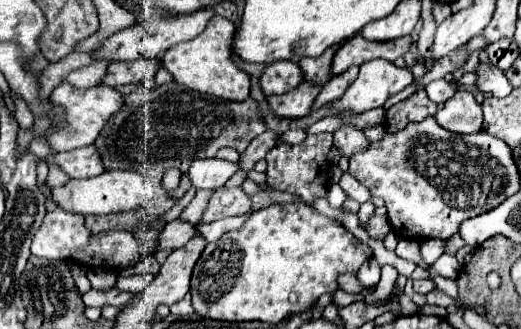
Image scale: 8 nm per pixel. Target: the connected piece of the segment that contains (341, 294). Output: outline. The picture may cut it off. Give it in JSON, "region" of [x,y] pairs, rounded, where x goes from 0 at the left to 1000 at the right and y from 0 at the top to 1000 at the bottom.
{"region":[[[647,875],[643,884],[635,891],[639,909],[637,921],[647,927],[649,933],[662,933],[681,915],[693,912],[701,897],[708,897],[708,891],[716,891],[718,875],[702,875],[697,881],[693,894],[681,897],[681,894],[672,894],[662,884],[658,884],[653,875]]]}

